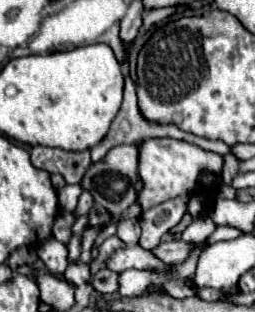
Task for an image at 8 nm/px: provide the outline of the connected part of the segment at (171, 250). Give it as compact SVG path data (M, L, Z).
M171 239L171 241L161 243L161 245L153 251L153 255L157 255L159 259L163 259L165 263L175 263L175 265L177 265L177 263L187 261L187 259L191 257L191 251L193 251L195 247L201 247L201 251L203 251L203 249L209 247L209 243L207 243L207 241L187 243L187 241L183 241L183 239Z

